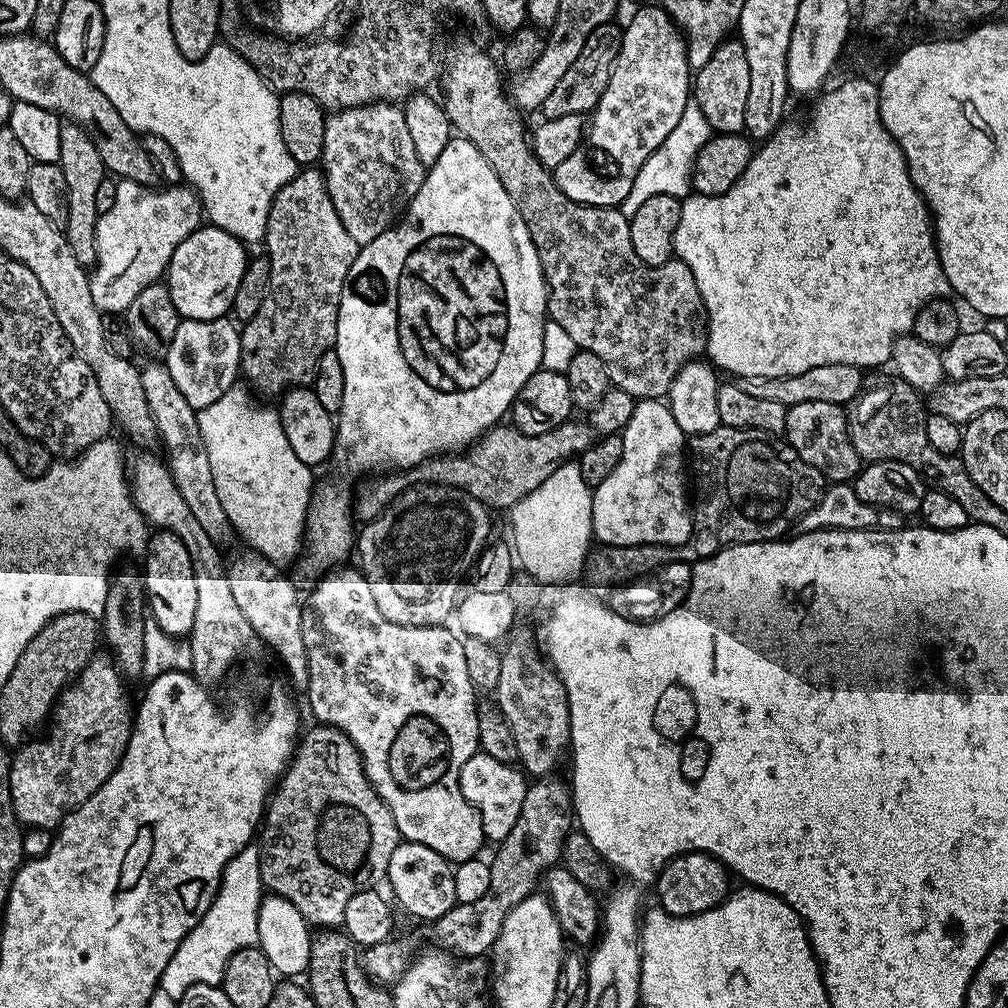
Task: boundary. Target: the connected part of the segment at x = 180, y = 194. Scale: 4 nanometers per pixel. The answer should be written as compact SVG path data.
M120 180L114 206L100 213L96 223L96 262L88 281L94 306L102 314L127 313L130 302L146 286L167 273L168 263L178 246L202 224L200 197L188 186L149 186Z

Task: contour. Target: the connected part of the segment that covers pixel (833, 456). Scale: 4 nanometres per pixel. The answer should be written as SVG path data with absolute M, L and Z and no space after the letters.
M798 402L791 405L784 414L782 436L783 439L788 441L788 445L798 454L798 458L802 458L802 462L810 462L810 466L814 466L814 470L818 470L824 475L825 481L851 481L862 467L861 458L850 442L848 418L845 409L834 402Z

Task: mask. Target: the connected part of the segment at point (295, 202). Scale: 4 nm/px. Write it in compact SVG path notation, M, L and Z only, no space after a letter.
M315 167L301 169L286 184L271 203L267 218L266 234L262 241L264 254L270 262L270 282L266 299L253 318L239 329L240 333L240 372L249 380L253 389L257 388L264 396L279 397L293 386L311 385L318 358L333 351L338 334L338 306L342 302L342 290L350 267L360 253L361 245L354 241L334 209L323 173Z

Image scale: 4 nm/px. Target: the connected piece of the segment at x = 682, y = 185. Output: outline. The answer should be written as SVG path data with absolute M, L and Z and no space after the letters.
M689 102L682 122L674 126L670 138L666 138L666 142L662 142L662 146L658 146L658 150L650 154L642 170L638 170L638 178L634 178L634 186L630 186L630 194L626 194L626 198L618 205L620 213L631 218L634 214L638 214L638 206L642 206L642 202L647 202L649 198L654 198L654 194L670 194L684 198L692 188L692 170L698 150L706 146L711 135L713 135L712 127L706 122L702 110L694 102Z

